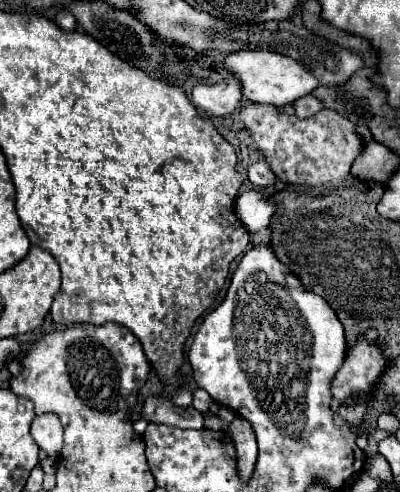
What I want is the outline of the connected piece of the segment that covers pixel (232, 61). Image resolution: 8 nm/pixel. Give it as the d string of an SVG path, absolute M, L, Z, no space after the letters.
M234 51L228 53L224 61L218 63L218 67L222 71L230 71L230 75L240 81L242 95L246 99L276 105L276 107L284 107L286 103L292 103L298 97L308 95L312 87L318 85L316 77L310 71L306 71L300 63L272 51Z

